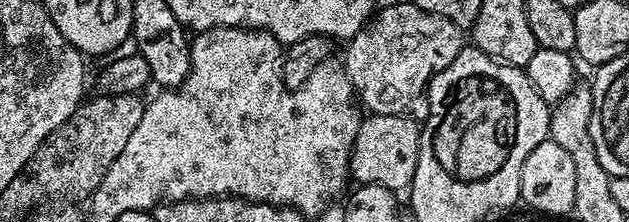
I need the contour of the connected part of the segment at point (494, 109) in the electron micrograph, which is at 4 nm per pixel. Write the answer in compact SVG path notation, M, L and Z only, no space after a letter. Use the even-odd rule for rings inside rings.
M473 73L451 87L451 101L439 125L422 122L420 129L431 133L433 163L445 173L445 179L471 187L489 181L507 165L517 143L517 117L519 105L509 85L487 73Z

